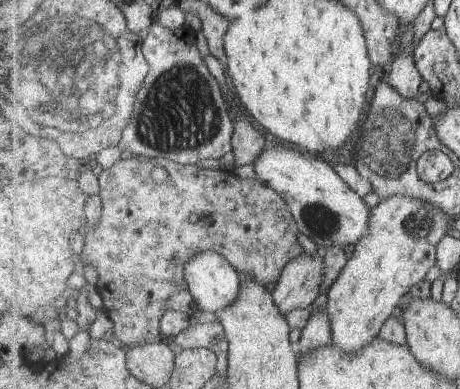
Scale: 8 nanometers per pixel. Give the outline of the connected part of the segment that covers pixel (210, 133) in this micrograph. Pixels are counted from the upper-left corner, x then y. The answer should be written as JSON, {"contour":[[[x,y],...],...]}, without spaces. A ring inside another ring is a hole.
{"contour":[[[155,21],[143,41],[143,50],[150,71],[137,95],[130,125],[119,141],[120,150],[149,157],[152,161],[155,157],[171,158],[186,151],[190,154],[190,164],[200,159],[219,160],[232,152],[236,124],[230,119],[227,99],[200,49],[194,43],[186,43],[179,31]]]}

